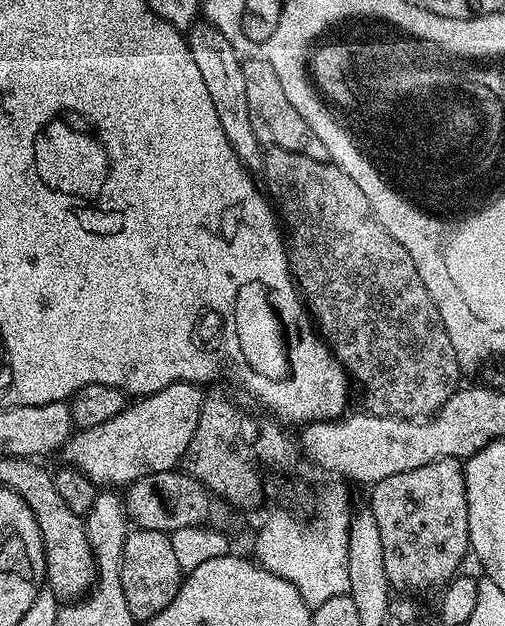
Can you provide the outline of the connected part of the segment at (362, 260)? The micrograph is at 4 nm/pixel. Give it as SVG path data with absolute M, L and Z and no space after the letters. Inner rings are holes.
M266 148L263 151L261 175L263 175L262 182L265 184L266 194L273 200L274 206L281 216L281 223L285 228L286 238L289 240L291 273L295 276L310 318L313 320L318 334L331 348L337 362L345 368L348 376L354 382L356 379L363 386L363 403L367 406L364 408L372 415L384 415L398 419L428 419L431 415L438 413L441 405L445 405L445 401L449 401L449 397L453 397L453 393L460 390L459 358L453 349L453 341L449 341L449 333L441 321L441 313L437 313L437 305L433 305L433 297L429 297L429 289L425 289L425 281L421 281L421 273L417 273L417 265L413 265L413 257L409 257L407 250L384 229L381 221L377 221L377 217L369 205L369 197L365 197L365 193L361 193L361 189L357 189L357 185L354 184L353 177L349 177L349 173L345 173L334 163L305 157L301 153L289 149Z

